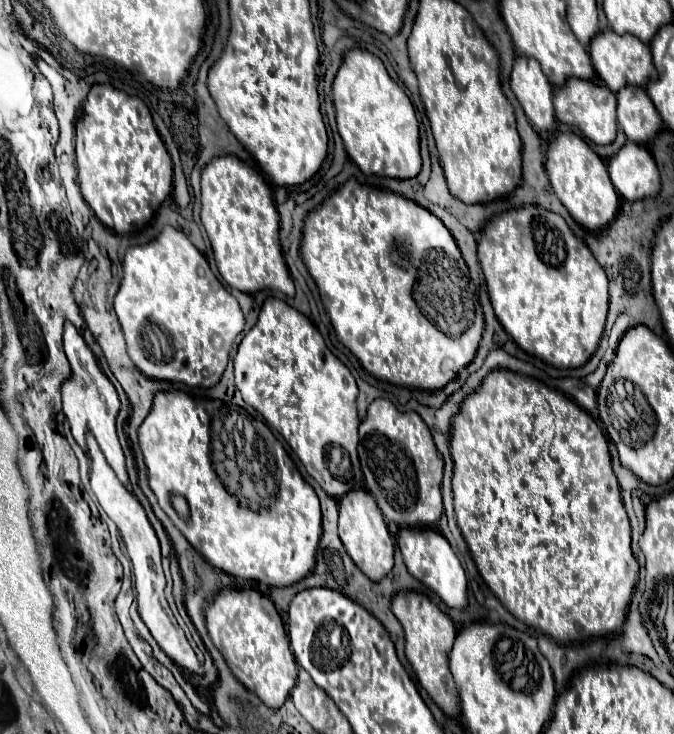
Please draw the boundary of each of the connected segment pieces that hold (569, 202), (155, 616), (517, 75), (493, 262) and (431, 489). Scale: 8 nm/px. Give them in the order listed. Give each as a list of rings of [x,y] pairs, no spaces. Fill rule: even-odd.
[[[558,133],[552,137],[546,153],[546,171],[556,197],[568,209],[572,219],[576,219],[576,223],[580,223],[584,229],[602,231],[616,219],[620,199],[612,187],[612,181],[608,179],[606,163],[590,149],[582,137],[576,133]]]
[[[88,433],[88,453],[90,453],[90,485],[92,491],[100,503],[100,507],[106,511],[106,515],[116,523],[124,545],[128,549],[130,561],[132,561],[132,575],[134,575],[134,587],[136,587],[136,599],[138,599],[138,613],[142,617],[142,621],[146,623],[146,627],[150,629],[152,637],[156,639],[156,643],[160,645],[160,649],[186,673],[190,675],[204,675],[204,667],[200,665],[200,661],[196,659],[194,649],[190,647],[184,631],[180,629],[180,625],[174,619],[174,613],[168,607],[168,601],[164,597],[164,587],[166,587],[166,579],[164,579],[164,571],[162,571],[162,563],[160,563],[160,543],[158,537],[142,509],[142,505],[138,503],[138,499],[134,499],[132,493],[128,493],[124,489],[124,485],[116,479],[112,467],[108,467],[94,435]]]
[[[518,57],[512,69],[510,87],[536,131],[550,131],[556,123],[552,105],[552,85],[540,71],[536,59]]]
[[[528,205],[494,217],[478,239],[478,259],[496,317],[522,351],[562,369],[582,367],[592,357],[606,325],[608,279],[590,249],[574,237],[560,215]]]
[[[376,399],[360,423],[358,455],[368,493],[376,499],[388,521],[406,527],[432,527],[440,521],[442,509],[442,455],[418,413],[400,413],[388,399]]]

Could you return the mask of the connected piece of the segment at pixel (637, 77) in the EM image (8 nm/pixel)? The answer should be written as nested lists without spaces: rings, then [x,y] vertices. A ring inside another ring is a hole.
[[[612,29],[598,33],[592,43],[590,43],[590,57],[592,57],[592,65],[596,69],[596,75],[610,87],[610,91],[620,91],[620,87],[626,87],[628,83],[644,87],[644,83],[648,83],[648,79],[652,79],[652,75],[656,75],[656,71],[652,71],[652,53],[650,47],[646,43],[642,43],[640,39],[632,37],[632,35],[618,35]]]

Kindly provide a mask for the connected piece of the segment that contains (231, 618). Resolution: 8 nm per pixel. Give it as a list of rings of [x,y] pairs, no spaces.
[[[224,589],[206,609],[206,627],[236,679],[254,691],[264,705],[272,709],[282,707],[296,685],[298,665],[290,651],[284,623],[272,601],[254,589]]]

